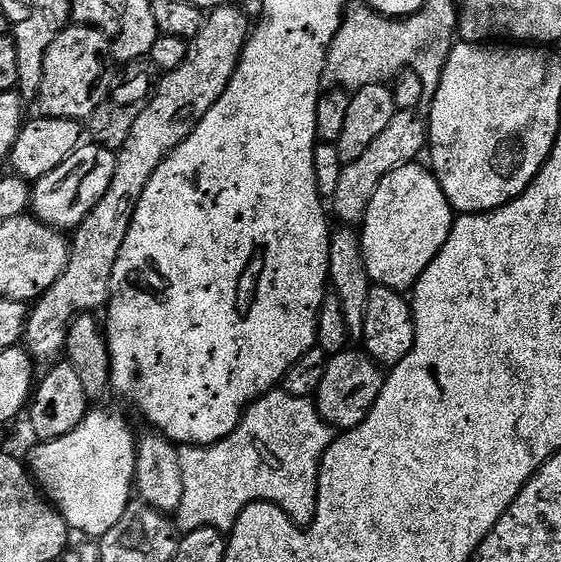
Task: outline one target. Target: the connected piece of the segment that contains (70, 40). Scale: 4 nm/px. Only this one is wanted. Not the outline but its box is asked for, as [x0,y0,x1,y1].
[37,25,113,120]

